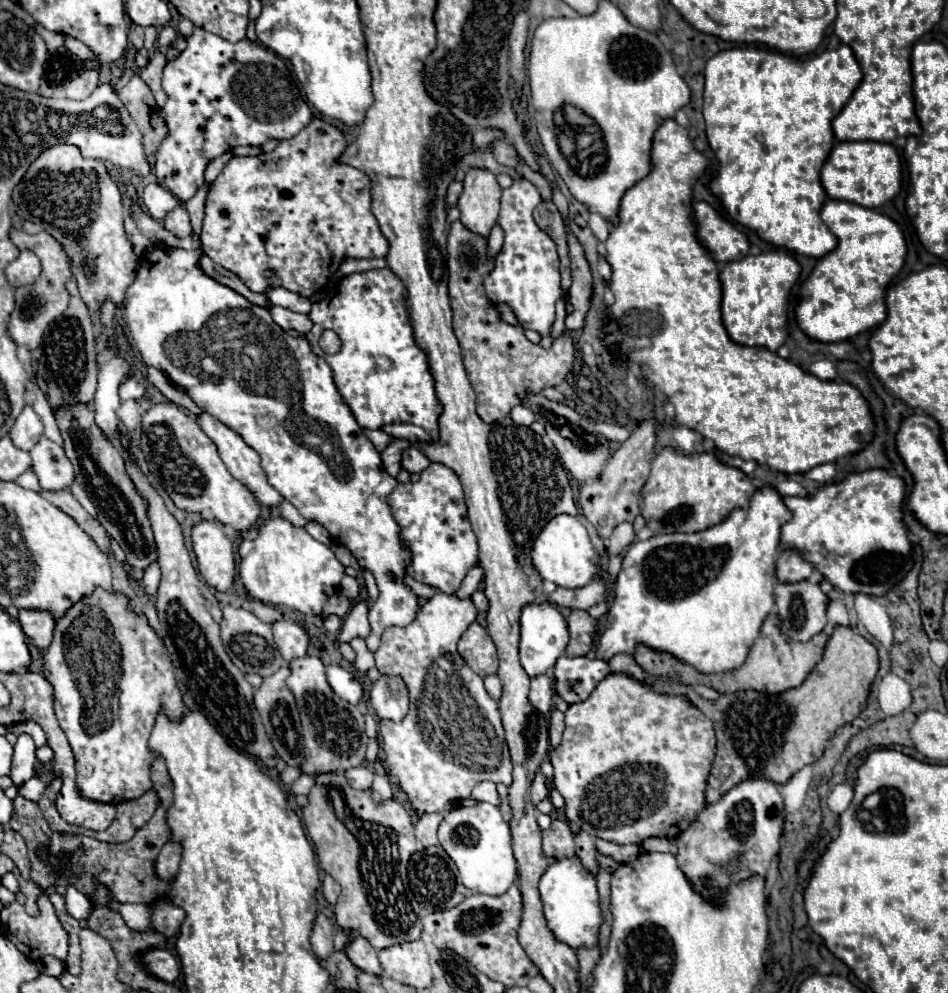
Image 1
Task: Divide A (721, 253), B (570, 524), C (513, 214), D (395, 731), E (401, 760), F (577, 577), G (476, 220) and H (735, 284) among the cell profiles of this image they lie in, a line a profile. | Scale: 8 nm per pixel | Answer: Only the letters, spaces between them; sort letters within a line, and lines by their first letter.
A
B F
C
D E
G
H

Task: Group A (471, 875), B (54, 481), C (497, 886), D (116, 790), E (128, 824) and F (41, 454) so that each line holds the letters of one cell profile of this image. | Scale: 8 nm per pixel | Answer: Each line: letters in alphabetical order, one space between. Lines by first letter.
A C
B F
D
E

